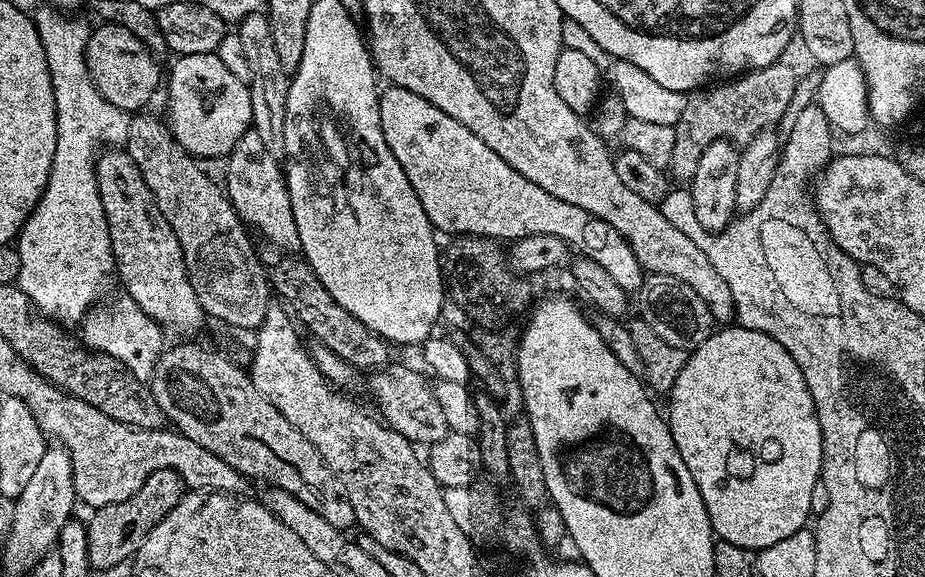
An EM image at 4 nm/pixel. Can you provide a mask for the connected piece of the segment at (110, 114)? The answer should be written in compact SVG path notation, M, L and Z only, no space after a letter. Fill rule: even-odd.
M53 11L35 13L34 19L42 38L42 46L46 50L46 62L50 66L58 138L46 190L29 214L14 247L20 259L18 286L32 299L33 309L61 326L72 326L68 324L79 325L84 315L99 301L96 299L99 298L108 275L111 277L114 272L110 230L106 226L106 210L102 210L102 198L96 181L96 158L105 146L120 146L127 141L130 116L118 106L106 102L106 98L102 98L98 86L94 86L90 78L84 53L88 45L90 24L84 20L75 20L72 14Z

